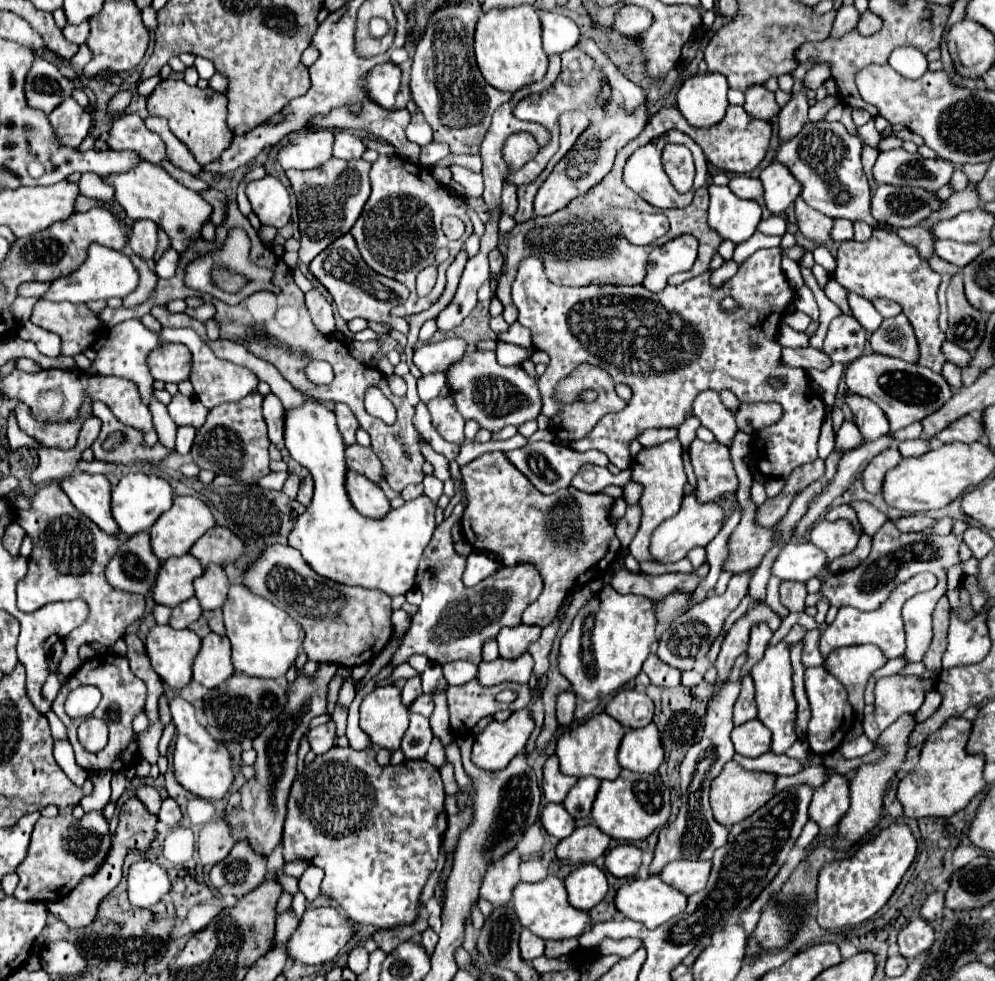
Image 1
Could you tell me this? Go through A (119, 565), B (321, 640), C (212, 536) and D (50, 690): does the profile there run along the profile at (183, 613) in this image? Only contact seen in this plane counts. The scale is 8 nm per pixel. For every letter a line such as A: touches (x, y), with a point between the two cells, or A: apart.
A: apart
B: apart
C: apart
D: apart

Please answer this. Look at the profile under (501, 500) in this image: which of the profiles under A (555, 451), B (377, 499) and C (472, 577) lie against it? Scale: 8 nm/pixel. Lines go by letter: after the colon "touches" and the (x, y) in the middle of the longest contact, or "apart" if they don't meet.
A: touches (529, 480)
B: apart
C: touches (489, 554)

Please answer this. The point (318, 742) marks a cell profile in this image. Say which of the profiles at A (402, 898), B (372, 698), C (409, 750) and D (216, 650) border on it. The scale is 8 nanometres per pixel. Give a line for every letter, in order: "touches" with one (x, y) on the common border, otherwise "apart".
A: touches (327, 751)
B: apart
C: apart
D: apart

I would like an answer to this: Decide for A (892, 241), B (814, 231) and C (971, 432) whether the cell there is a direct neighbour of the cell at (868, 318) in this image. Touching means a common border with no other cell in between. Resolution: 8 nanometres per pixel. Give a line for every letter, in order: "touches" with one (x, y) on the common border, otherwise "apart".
A: touches (860, 295)
B: apart
C: apart

